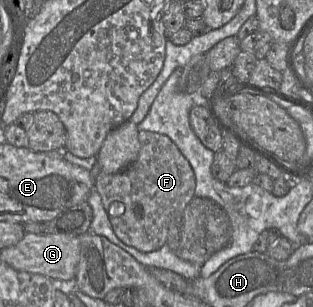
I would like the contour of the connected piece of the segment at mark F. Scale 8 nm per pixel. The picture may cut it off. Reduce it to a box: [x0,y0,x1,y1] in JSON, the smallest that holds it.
[95,131,196,253]

